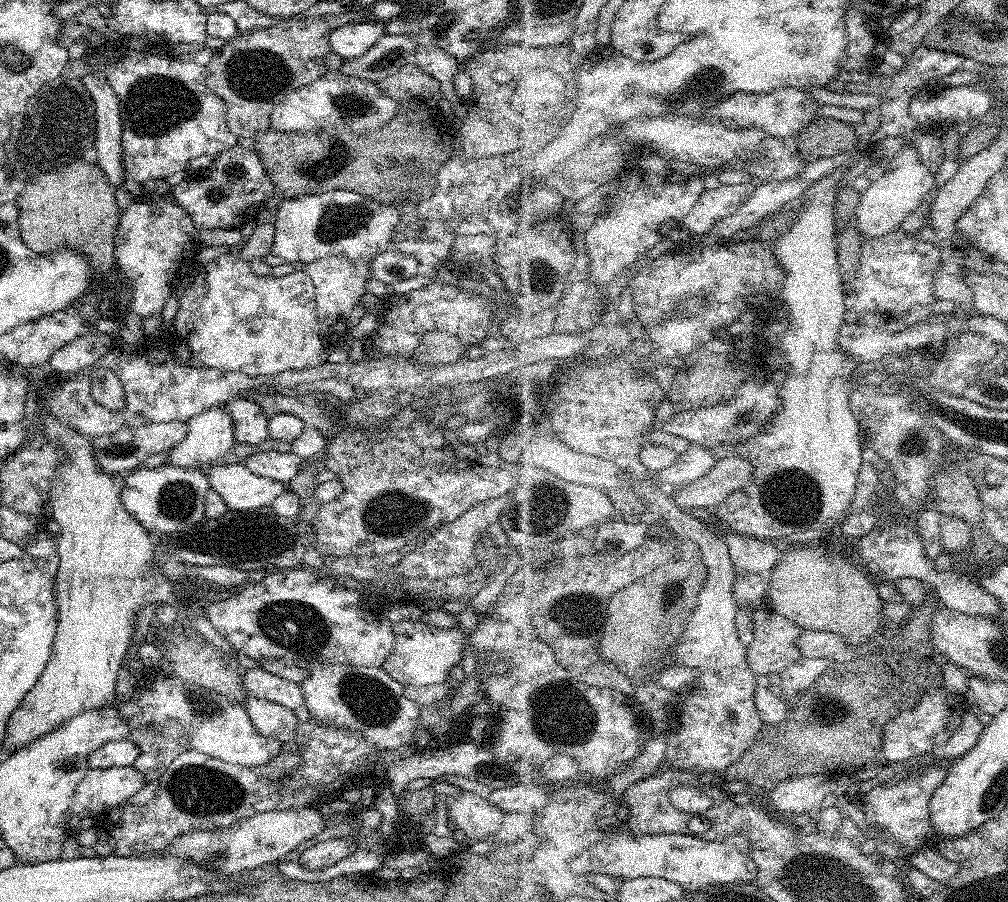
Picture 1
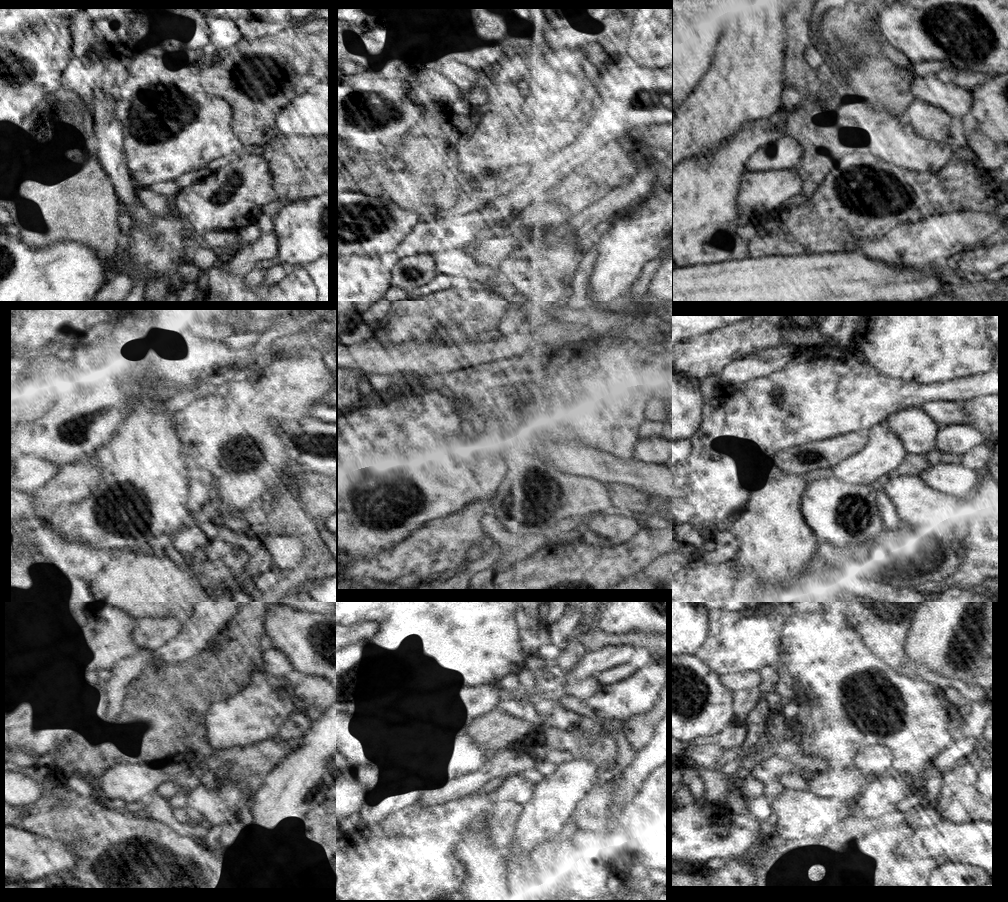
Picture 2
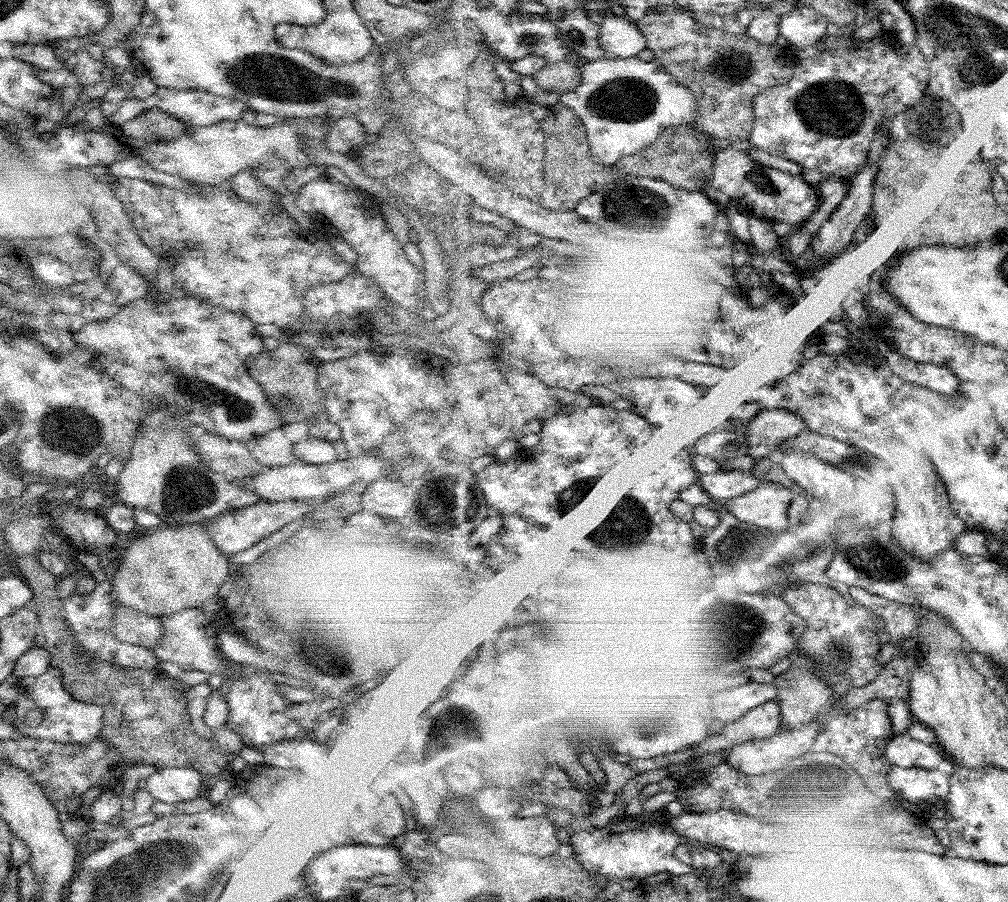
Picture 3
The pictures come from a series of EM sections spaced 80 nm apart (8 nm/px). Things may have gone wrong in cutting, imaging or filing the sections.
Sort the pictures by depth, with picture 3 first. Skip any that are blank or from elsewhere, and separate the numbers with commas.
3, 2, 1

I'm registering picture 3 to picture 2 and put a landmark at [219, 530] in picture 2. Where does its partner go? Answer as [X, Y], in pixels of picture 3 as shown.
[93, 510]

